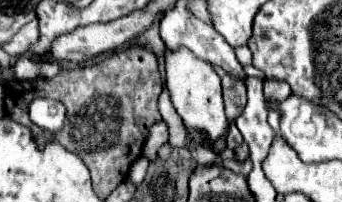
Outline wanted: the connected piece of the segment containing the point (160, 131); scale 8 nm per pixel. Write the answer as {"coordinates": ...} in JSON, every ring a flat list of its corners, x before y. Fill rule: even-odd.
{"coordinates":[[164,121,154,123,154,127,150,127,150,135,146,137,146,145,144,145,144,155,146,157,154,157,158,147,162,143,168,141,168,125]]}

